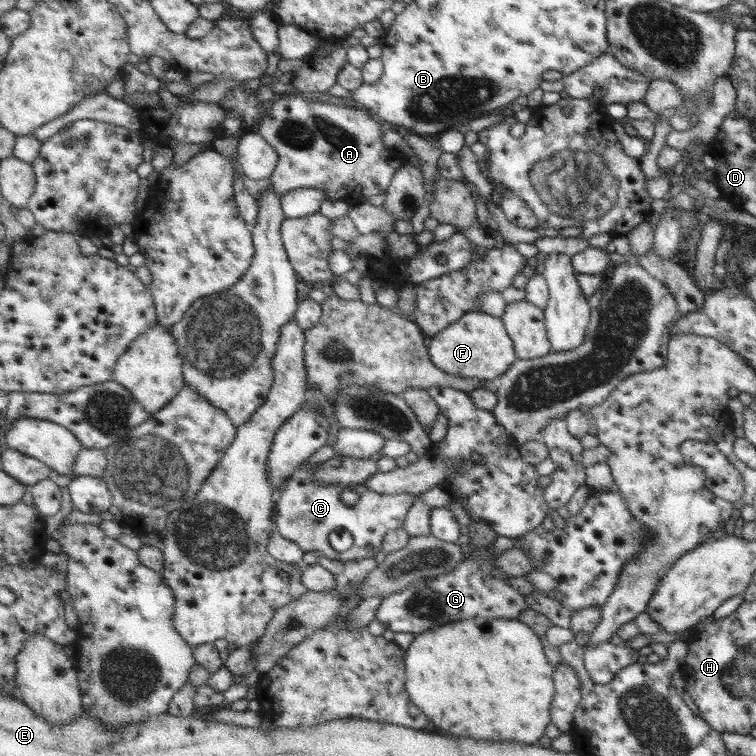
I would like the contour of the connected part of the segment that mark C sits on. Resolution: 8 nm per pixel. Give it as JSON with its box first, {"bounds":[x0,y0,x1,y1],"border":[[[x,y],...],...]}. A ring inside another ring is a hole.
{"bounds":[276,464,416,561],"border":[[[305,464],[303,466],[300,465],[292,472],[282,493],[277,497],[276,532],[296,542],[305,552],[314,553],[319,560],[322,557],[337,561],[373,558],[377,556],[377,552],[382,551],[385,537],[390,530],[404,528],[409,509],[416,500],[415,495],[408,493],[401,495],[377,494],[377,492],[371,492],[363,483],[349,486],[341,486],[341,484],[327,486],[327,484],[319,484],[319,481],[316,481],[316,471],[317,467],[307,468]],[[345,488],[351,488],[351,490],[359,492],[359,496],[361,496],[361,499],[359,499],[359,502],[354,507],[347,506],[341,500],[341,494],[345,492]],[[337,528],[345,530],[353,536],[353,545],[346,551],[337,552],[329,544],[329,536]]]}

